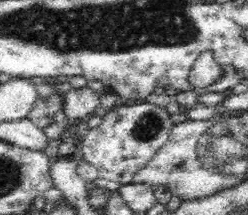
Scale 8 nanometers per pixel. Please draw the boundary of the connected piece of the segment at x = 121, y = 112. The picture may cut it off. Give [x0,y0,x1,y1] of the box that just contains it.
[77,100,174,185]

